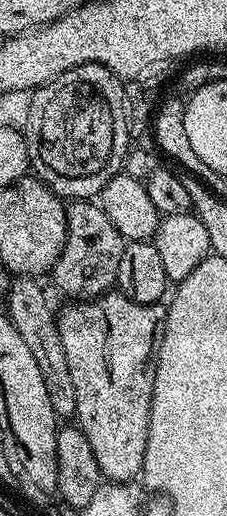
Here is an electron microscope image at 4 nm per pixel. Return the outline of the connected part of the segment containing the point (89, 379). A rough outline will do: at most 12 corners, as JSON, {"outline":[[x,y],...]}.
{"outline":[[118,290],[57,313],[76,423],[137,481],[167,305]]}

